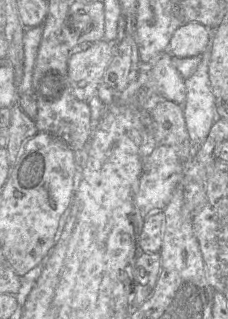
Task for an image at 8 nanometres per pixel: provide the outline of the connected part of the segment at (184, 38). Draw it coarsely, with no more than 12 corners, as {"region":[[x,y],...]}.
{"region":[[197,22],[182,24],[168,51],[176,58],[201,56],[210,29]]}

